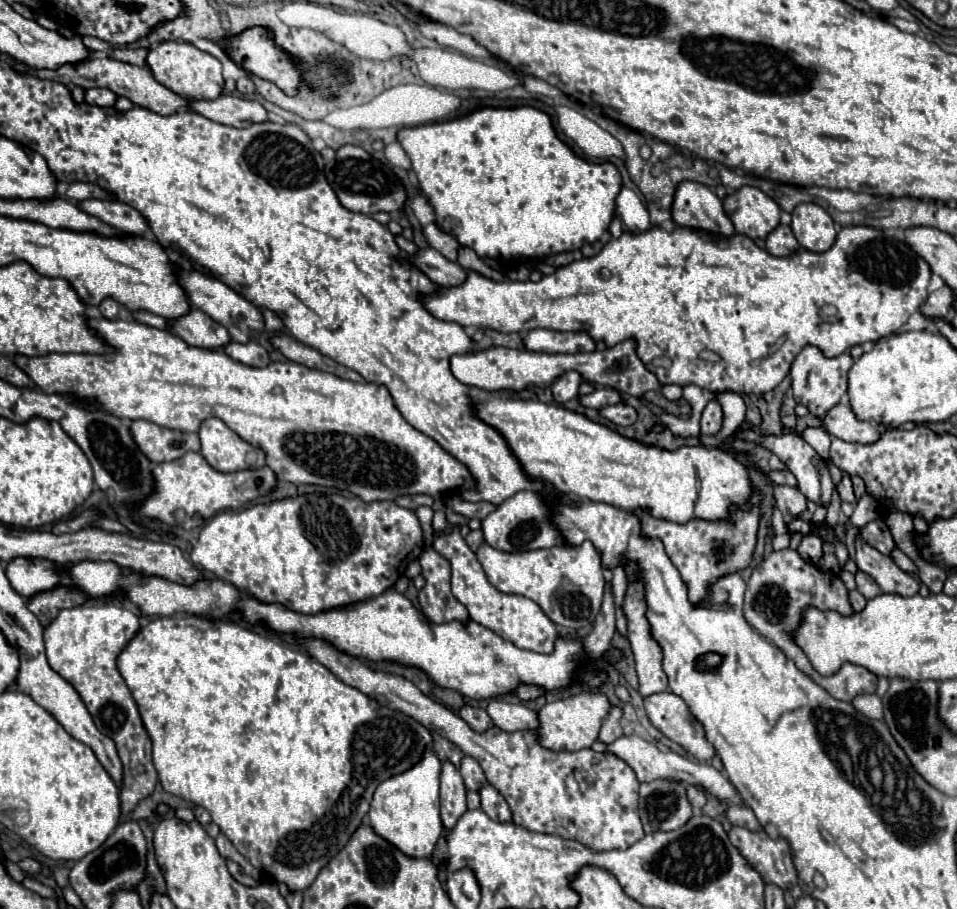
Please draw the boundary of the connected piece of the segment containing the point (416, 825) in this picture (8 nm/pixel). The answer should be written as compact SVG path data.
M426 748L420 762L416 762L410 770L380 782L374 792L374 798L370 802L370 812L368 812L370 824L376 830L376 834L396 844L406 856L430 858L442 834L440 802L438 802L440 772L442 772L442 762L438 760L432 748Z

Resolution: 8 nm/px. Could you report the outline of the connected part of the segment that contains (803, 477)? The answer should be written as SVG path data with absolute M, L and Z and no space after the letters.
M742 424L742 434L740 434L744 440L748 442L756 442L756 444L762 444L766 446L768 450L776 452L780 456L780 460L788 466L788 470L796 476L798 480L798 490L808 498L812 500L814 504L822 504L822 506L830 506L830 500L832 500L832 494L834 494L834 482L830 478L830 472L824 464L824 460L820 460L820 456L814 452L814 448L807 442L804 442L800 436L796 434L784 434L784 436L768 436L768 438L762 438L756 430L752 430L750 426Z

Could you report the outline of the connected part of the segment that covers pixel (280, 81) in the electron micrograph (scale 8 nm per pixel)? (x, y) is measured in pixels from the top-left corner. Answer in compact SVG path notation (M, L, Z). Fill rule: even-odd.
M250 28L250 30L242 32L240 36L234 36L230 40L228 52L230 52L232 60L238 62L244 70L248 70L248 72L252 72L264 80L274 82L278 88L282 88L290 96L296 94L296 88L302 80L300 70L298 70L298 66L294 66L294 62L290 58L286 58L286 54L280 48L276 48L276 44L272 44L272 36L264 28Z

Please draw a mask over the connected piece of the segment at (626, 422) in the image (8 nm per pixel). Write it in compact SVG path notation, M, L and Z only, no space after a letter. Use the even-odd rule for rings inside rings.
M628 404L604 406L604 408L600 408L600 416L604 416L606 420L610 420L618 426L630 426L630 424L636 422L636 410Z

